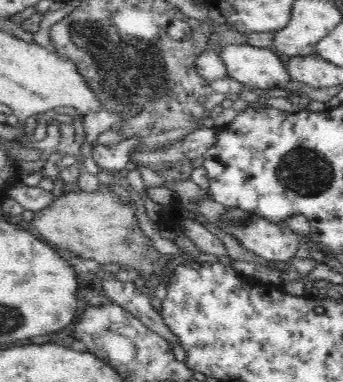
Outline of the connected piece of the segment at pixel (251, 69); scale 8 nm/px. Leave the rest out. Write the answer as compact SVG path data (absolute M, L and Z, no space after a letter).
M232 44L223 47L218 57L224 63L228 77L249 90L285 88L290 82L284 72L284 63L269 48Z

